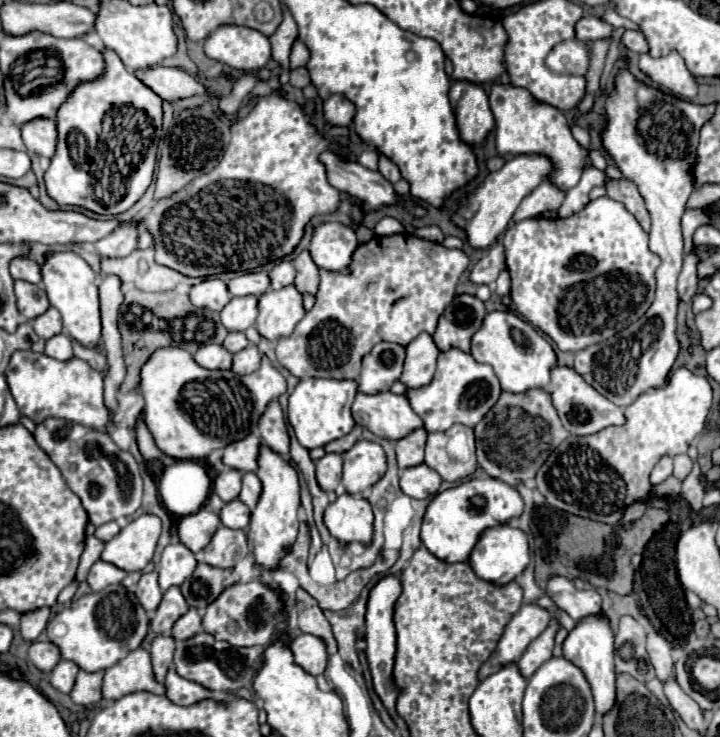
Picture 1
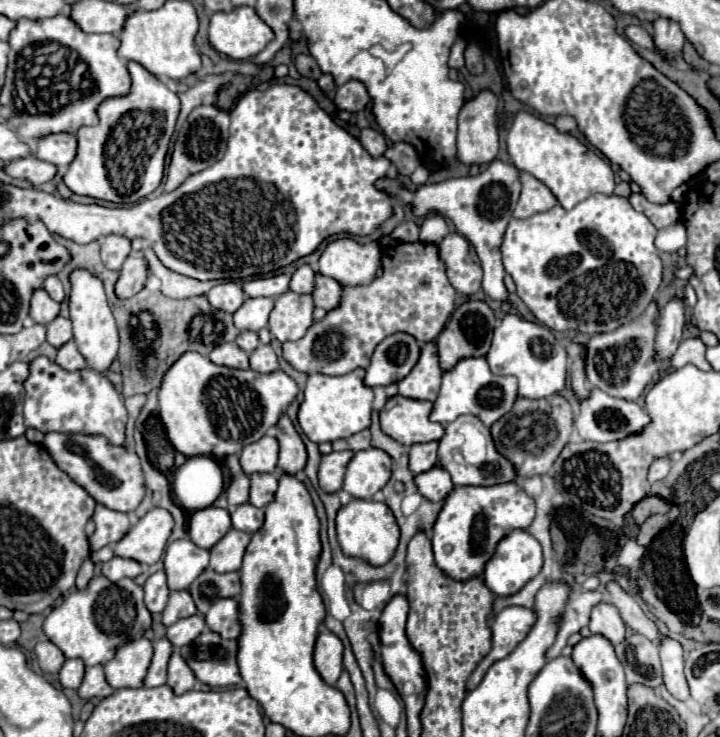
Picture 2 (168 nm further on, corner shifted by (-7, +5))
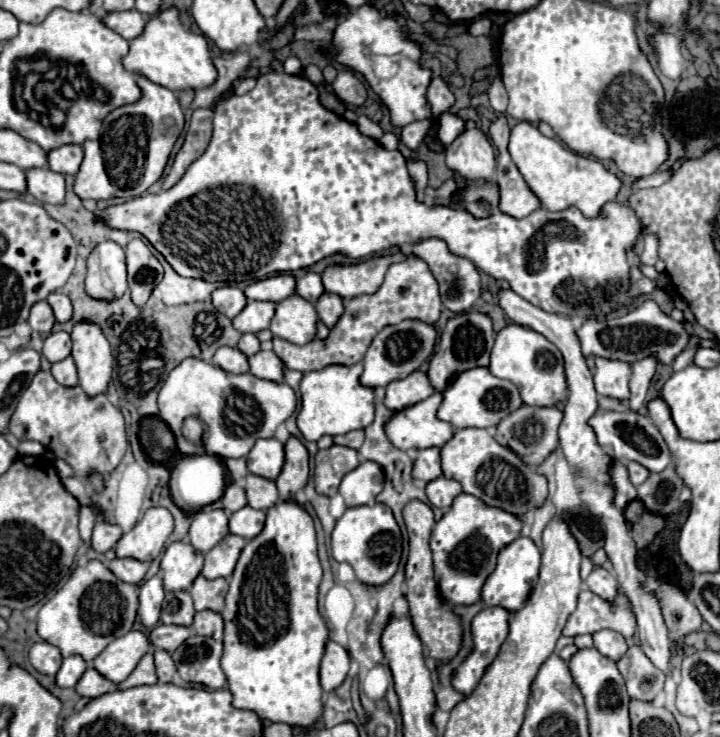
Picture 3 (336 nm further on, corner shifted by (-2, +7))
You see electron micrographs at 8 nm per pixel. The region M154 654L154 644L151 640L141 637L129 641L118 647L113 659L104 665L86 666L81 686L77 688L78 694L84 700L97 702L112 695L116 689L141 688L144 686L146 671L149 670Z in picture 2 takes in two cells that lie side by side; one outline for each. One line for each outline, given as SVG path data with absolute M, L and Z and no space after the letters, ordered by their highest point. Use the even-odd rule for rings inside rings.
M145 637L118 647L113 659L104 663L109 686L113 690L143 687L153 654L154 644Z
M104 665L86 666L83 681L77 691L86 701L97 702L112 695L114 690L107 683Z

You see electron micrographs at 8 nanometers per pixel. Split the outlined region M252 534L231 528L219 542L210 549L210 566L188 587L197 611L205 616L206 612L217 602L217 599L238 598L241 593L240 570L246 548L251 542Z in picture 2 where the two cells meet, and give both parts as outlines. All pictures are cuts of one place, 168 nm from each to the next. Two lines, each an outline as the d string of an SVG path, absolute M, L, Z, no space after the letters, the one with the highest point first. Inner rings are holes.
M231 528L219 542L210 549L210 568L217 573L240 572L246 548L252 534Z
M208 567L188 587L197 611L205 616L217 599L238 598L241 593L240 572L217 573Z

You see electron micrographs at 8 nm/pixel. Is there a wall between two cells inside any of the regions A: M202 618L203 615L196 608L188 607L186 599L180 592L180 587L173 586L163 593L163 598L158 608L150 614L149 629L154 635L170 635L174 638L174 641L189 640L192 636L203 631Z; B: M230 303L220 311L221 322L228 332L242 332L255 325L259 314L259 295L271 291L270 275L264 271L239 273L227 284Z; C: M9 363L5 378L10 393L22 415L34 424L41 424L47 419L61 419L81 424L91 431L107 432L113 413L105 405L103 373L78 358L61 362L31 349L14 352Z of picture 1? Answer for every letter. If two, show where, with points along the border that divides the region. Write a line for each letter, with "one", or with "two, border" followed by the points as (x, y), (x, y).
A: two, border (189, 609), (171, 626), (169, 634)
B: two, border (231, 297), (248, 294), (258, 297)
C: one

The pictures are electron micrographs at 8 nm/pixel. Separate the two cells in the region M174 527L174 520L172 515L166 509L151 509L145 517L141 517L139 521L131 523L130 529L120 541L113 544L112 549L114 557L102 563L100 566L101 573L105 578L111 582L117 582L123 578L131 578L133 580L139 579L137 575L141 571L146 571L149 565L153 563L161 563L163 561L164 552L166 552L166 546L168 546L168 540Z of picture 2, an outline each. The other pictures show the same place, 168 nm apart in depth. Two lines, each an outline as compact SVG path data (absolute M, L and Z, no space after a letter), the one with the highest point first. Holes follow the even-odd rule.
M155 507L145 517L131 523L127 534L113 544L114 556L133 559L146 568L157 561L161 563L173 527L169 511Z
M114 556L111 560L102 563L100 566L101 573L111 582L117 582L123 578L139 579L137 575L141 571L146 571L146 567L133 561L133 559L124 559Z

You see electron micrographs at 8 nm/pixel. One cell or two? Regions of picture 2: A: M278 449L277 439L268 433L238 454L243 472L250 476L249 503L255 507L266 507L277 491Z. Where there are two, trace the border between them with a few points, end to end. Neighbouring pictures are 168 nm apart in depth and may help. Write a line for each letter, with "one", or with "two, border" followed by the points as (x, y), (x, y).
A: two, border (276, 471), (254, 472), (250, 476)

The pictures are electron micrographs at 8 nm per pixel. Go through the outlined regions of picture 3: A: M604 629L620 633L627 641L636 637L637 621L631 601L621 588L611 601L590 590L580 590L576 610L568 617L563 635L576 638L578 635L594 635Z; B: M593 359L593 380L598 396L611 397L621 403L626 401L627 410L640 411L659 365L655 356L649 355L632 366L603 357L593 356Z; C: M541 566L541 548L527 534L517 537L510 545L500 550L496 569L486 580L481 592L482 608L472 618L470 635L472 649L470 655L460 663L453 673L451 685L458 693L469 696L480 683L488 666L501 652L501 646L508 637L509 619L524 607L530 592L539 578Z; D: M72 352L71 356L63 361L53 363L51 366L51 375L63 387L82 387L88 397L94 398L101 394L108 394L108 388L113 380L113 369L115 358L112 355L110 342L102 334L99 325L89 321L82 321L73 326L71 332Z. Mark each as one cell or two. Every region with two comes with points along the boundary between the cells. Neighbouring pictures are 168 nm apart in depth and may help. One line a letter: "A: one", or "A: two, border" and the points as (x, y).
A: one
B: two, border (631, 366), (628, 384), (627, 401)
C: two, border (484, 606), (501, 606), (510, 615)
D: two, border (71, 356), (76, 368), (79, 385)

